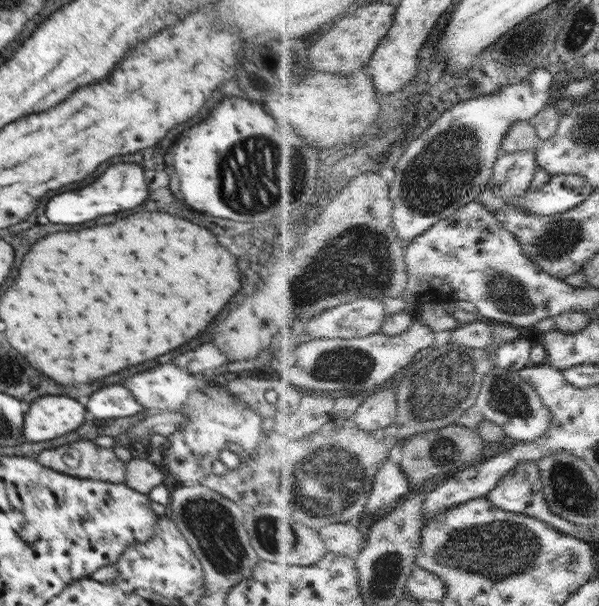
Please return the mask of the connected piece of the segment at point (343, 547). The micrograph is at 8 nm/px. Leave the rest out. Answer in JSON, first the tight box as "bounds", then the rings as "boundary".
{"bounds":[319,522,367,557],"boundary":[[[335,522],[319,529],[320,536],[332,552],[342,556],[359,557],[367,546],[366,536],[360,528],[345,522]]]}

